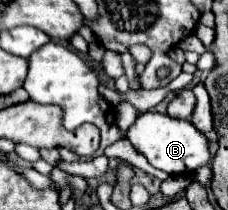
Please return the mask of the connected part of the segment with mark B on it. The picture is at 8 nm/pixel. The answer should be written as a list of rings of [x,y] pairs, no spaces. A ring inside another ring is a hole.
[[[146,112],[138,116],[138,120],[128,130],[128,140],[140,154],[146,156],[146,160],[154,168],[164,170],[170,176],[194,174],[194,170],[198,170],[200,166],[206,166],[212,158],[206,136],[198,128],[194,128],[190,120],[176,120],[158,112]]]

